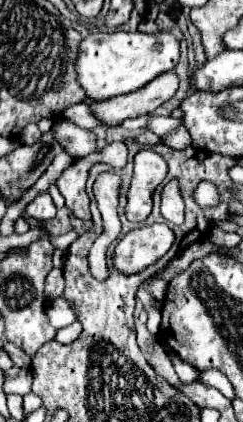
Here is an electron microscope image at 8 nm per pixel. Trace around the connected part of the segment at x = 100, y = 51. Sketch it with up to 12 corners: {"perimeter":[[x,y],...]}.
{"perimeter":[[167,31],[97,33],[77,75],[89,99],[131,93],[173,69]]}

